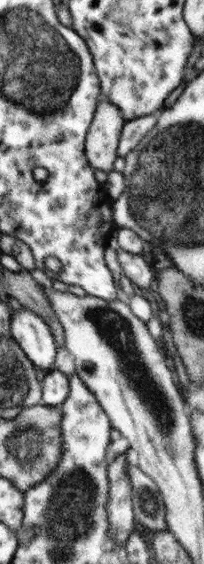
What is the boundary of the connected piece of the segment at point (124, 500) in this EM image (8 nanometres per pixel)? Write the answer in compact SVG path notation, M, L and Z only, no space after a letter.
M127 451L118 453L107 469L109 534L113 535L113 539L117 539L117 543L124 546L137 523L132 507L132 486L127 476L127 465L130 463L126 460L126 453Z

